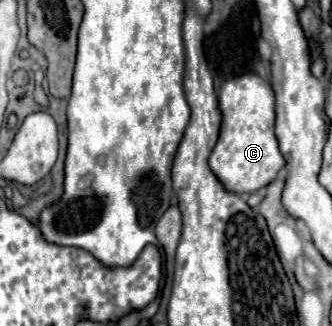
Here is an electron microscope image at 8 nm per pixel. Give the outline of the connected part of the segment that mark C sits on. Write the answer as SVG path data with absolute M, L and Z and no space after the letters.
M244 74L228 80L220 90L218 100L222 110L222 128L218 144L210 154L210 168L228 192L258 192L268 186L284 166L284 158L274 136L274 92L260 76Z

